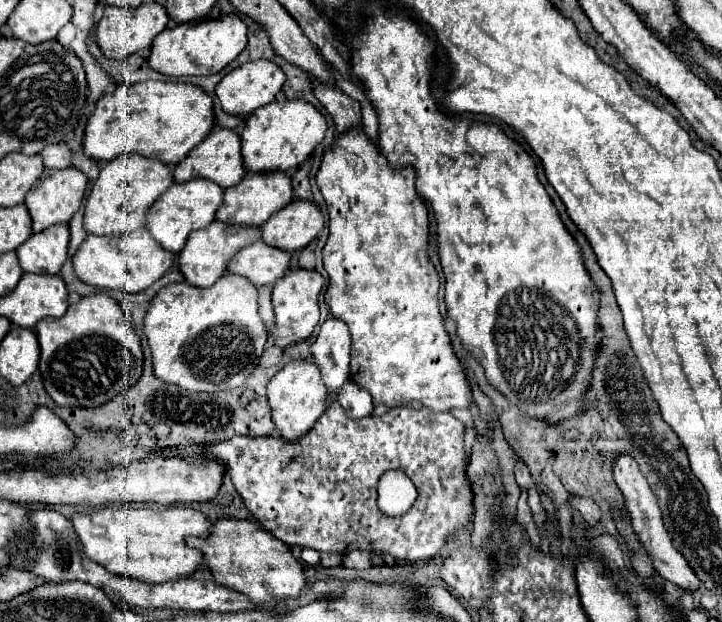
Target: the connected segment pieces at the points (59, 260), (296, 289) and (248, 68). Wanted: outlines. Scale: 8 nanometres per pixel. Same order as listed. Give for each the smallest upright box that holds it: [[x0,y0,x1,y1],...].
[[16,224,70,274],[272,268,326,348],[216,60,286,116]]

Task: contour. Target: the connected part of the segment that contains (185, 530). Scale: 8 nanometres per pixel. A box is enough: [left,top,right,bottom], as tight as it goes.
[72,504,212,584]

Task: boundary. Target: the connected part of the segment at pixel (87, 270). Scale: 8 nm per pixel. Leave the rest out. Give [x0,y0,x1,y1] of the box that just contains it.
[74,228,176,292]

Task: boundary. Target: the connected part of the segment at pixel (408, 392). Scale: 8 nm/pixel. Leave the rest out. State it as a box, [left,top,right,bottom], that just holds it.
[316,128,472,412]

